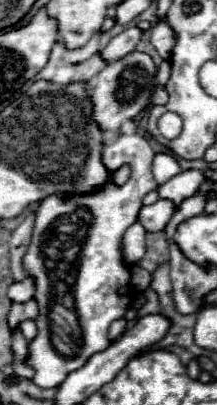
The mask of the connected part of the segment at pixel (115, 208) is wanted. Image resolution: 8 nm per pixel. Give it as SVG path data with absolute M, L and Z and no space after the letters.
M117 135L105 139L103 149L103 163L111 171L121 167L123 163L131 165L131 177L123 187L103 187L97 191L97 195L73 195L73 199L57 199L57 195L51 195L41 201L35 213L35 227L33 237L27 249L27 255L23 259L25 273L35 277L37 293L35 299L39 301L39 317L35 319L39 333L29 343L29 363L35 369L33 383L37 387L49 389L57 387L71 371L81 369L91 355L105 351L109 341L109 325L127 313L127 309L133 305L133 299L137 297L137 291L129 287L129 267L121 261L119 243L127 227L137 219L139 209L143 207L143 197L157 187L153 175L151 175L151 163L153 163L153 147L143 135Z

